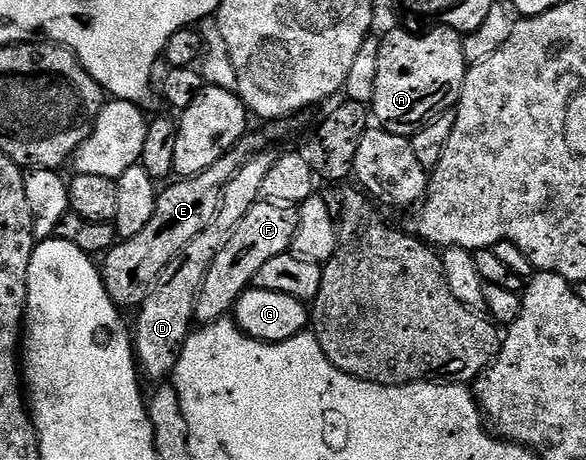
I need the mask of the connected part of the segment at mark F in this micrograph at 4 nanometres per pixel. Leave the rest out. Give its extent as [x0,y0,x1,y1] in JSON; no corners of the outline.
[194,200,296,324]

